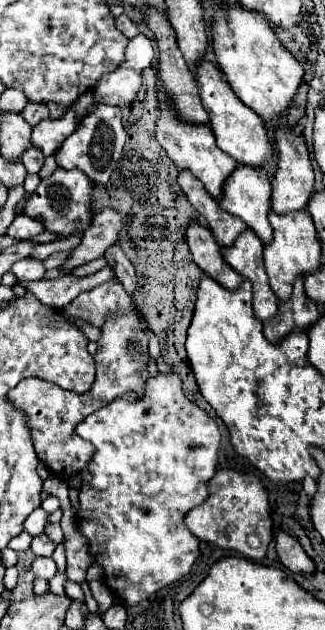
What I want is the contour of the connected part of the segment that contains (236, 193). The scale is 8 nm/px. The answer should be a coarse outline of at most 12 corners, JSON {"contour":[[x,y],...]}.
{"contour":[[238,164],[218,200],[264,244],[270,180],[266,170]]}

